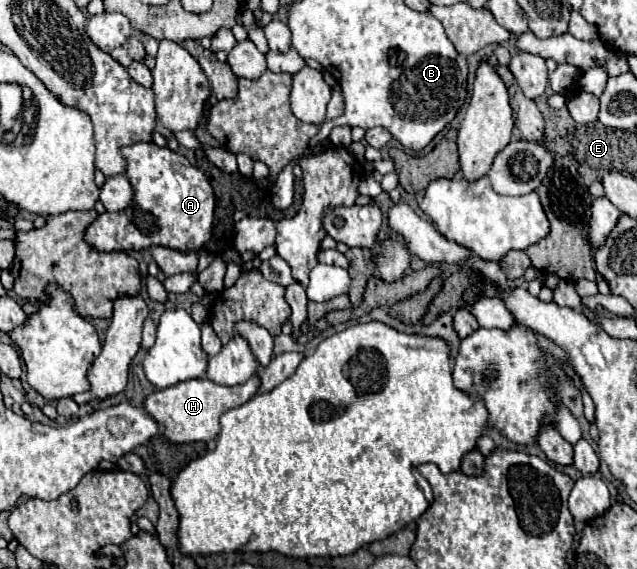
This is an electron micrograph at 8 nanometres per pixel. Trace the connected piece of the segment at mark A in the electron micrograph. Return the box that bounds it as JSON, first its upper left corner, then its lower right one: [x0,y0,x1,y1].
[87,143,215,251]

